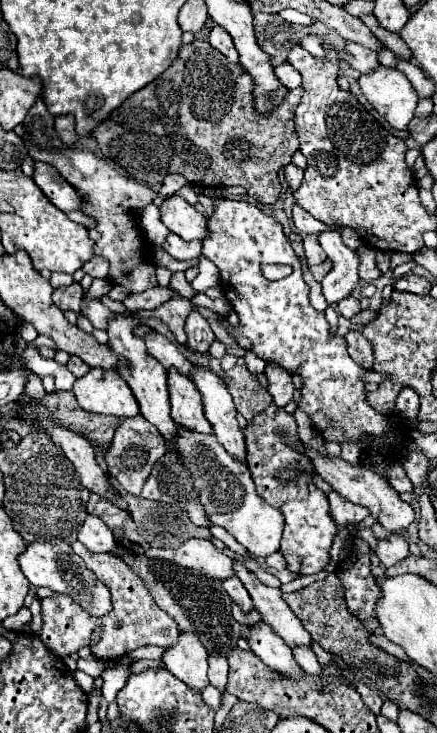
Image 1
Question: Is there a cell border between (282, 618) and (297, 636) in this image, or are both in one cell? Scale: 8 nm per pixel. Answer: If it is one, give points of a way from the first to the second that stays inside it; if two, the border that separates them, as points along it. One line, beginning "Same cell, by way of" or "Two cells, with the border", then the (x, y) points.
Same cell, by way of (288, 627)

